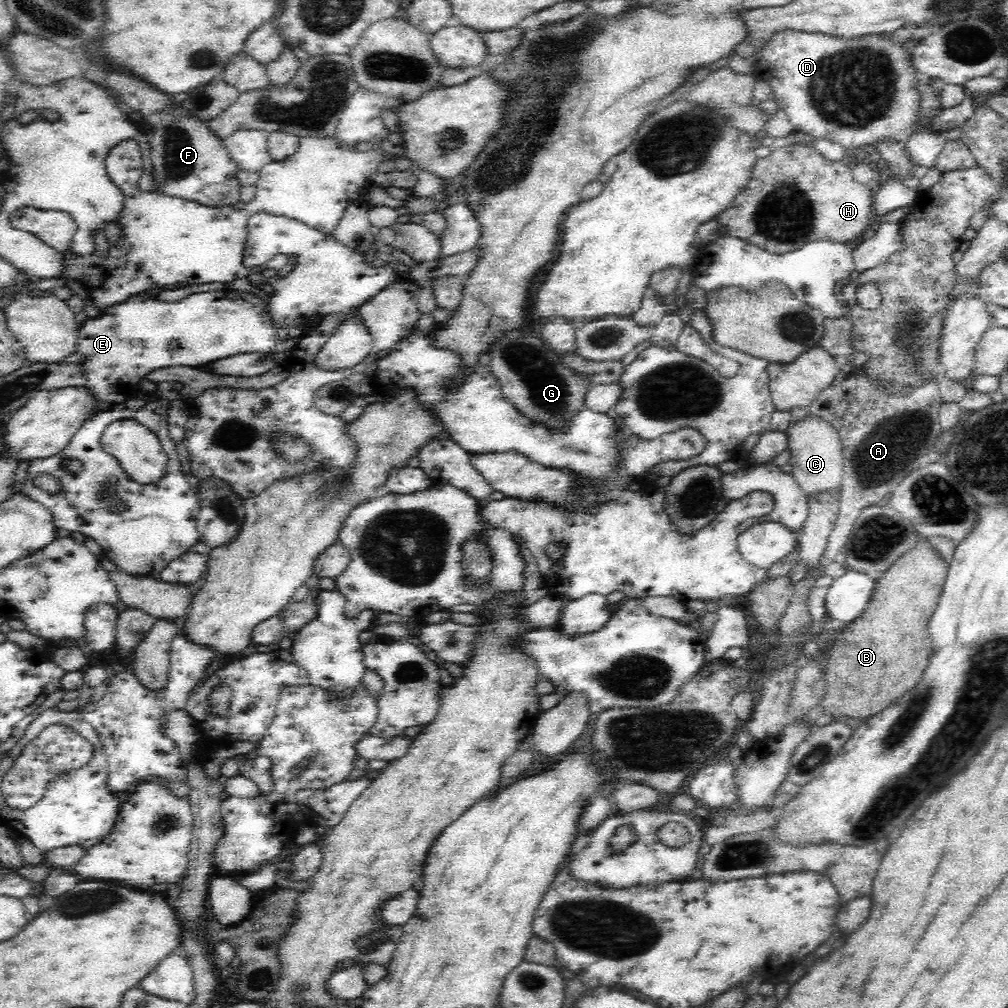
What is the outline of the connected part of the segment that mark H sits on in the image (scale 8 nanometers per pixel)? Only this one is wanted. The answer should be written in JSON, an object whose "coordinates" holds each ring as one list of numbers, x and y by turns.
{"coordinates":[[796,143,774,150,756,162,752,180,748,182,727,212,719,214,718,230,721,236,736,237,759,246,766,252,789,253,817,240,856,244,873,220,872,198,874,186,860,183,852,172,852,165,833,161,820,154,816,147]]}

